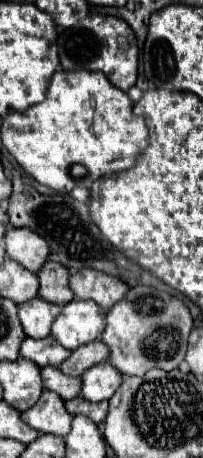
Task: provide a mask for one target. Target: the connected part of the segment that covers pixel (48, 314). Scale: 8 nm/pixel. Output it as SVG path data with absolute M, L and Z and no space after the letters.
M34 297L32 301L18 305L18 317L20 317L26 337L32 337L32 339L48 337L50 325L52 325L54 317L58 315L58 309L62 309L62 307L50 305L46 301L42 301L40 297Z

